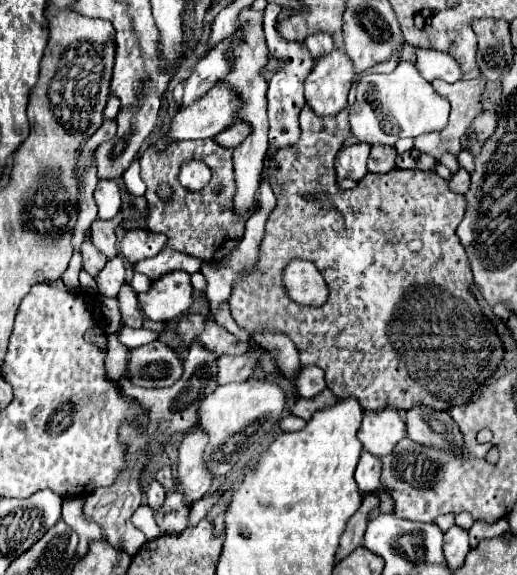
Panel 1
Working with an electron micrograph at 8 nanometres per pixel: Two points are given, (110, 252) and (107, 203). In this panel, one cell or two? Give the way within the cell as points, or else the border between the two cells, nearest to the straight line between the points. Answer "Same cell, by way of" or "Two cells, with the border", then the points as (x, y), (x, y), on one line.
Two cells, with the border (99, 218), (109, 221), (115, 219), (120, 213), (122, 213)

